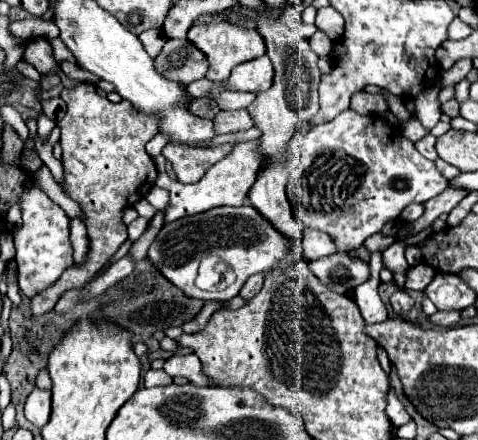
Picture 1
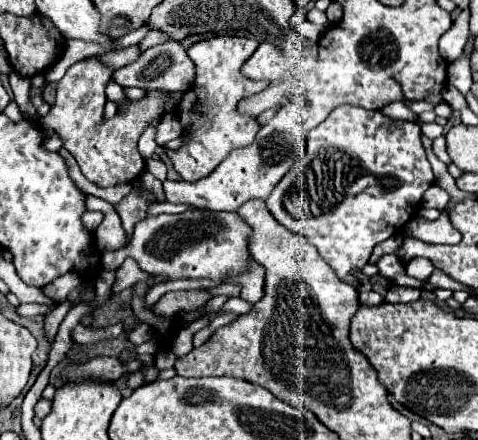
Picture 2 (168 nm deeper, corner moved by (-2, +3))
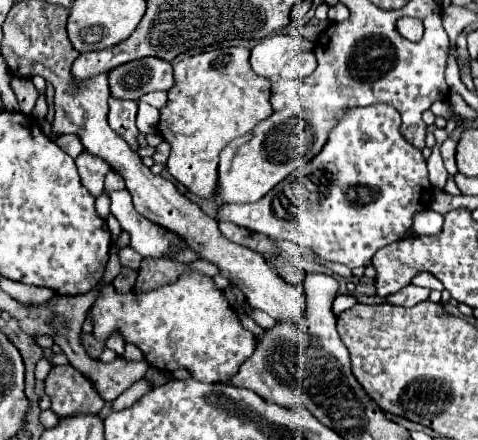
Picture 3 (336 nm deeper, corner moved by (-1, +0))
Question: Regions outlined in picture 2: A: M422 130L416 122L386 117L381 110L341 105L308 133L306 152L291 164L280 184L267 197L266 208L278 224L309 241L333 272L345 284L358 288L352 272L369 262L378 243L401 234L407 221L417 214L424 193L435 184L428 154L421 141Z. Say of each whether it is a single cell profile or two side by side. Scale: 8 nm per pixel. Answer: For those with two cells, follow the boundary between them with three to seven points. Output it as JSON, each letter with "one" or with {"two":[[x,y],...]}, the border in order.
{"A":"one"}

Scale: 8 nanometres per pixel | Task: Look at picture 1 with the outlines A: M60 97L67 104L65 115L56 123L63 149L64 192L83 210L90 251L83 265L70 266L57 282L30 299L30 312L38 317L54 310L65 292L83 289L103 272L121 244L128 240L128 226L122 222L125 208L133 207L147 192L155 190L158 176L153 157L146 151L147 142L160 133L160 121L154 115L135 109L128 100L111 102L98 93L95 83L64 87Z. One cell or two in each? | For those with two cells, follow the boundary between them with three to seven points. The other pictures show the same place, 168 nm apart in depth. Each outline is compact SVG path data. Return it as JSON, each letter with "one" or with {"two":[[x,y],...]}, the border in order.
{"A":"one"}

